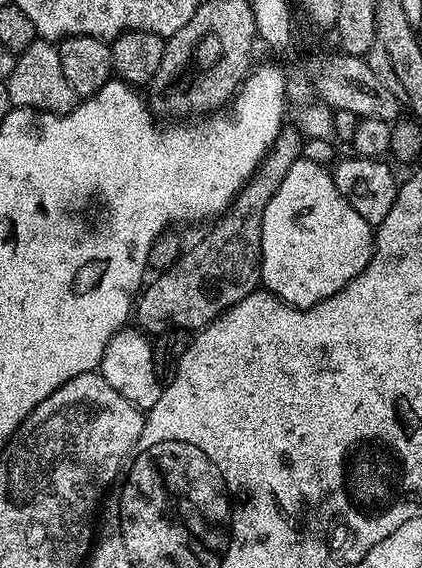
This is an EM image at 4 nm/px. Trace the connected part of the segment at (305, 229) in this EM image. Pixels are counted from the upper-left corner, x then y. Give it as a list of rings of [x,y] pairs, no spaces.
[[[310,156],[298,158],[292,168],[288,168],[288,176],[280,180],[280,188],[276,188],[272,200],[268,200],[268,208],[264,208],[261,285],[281,302],[307,310],[340,292],[340,288],[368,268],[374,255],[375,233],[375,227],[370,226],[344,196],[340,196],[333,173],[323,163],[315,162]]]

